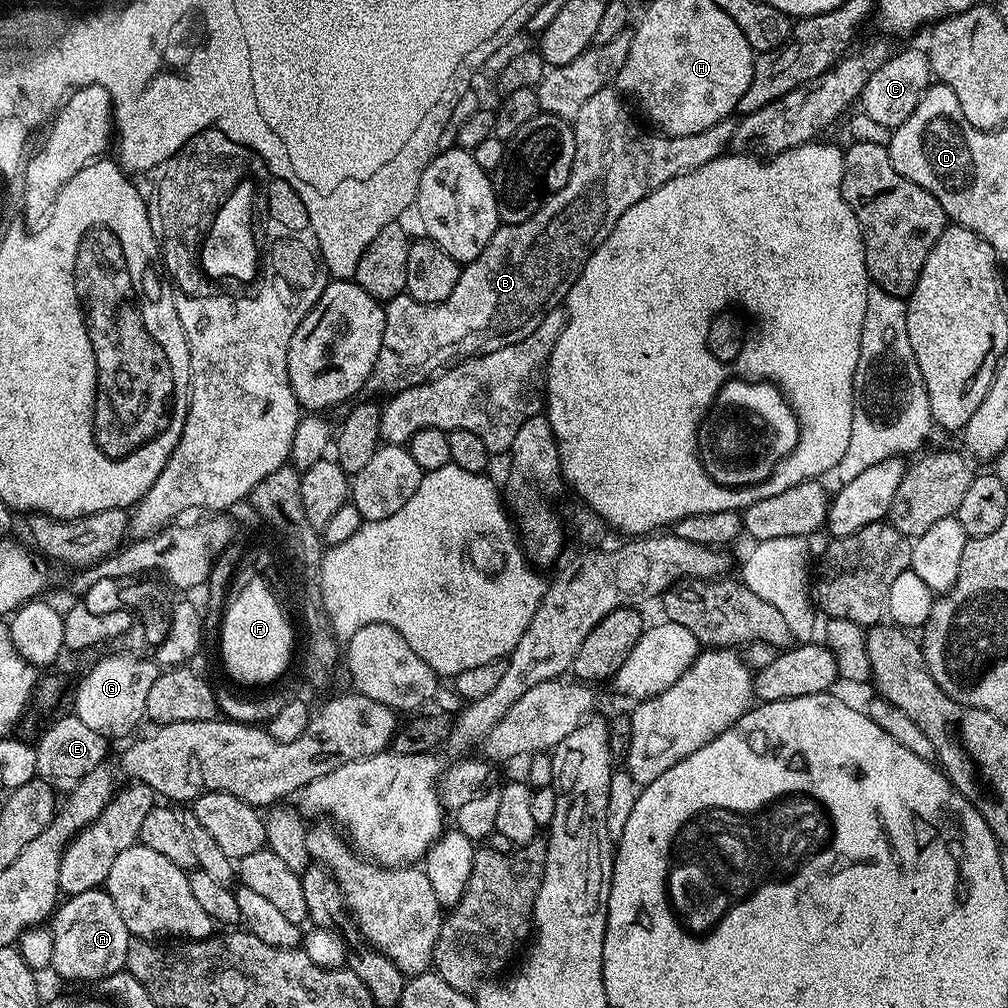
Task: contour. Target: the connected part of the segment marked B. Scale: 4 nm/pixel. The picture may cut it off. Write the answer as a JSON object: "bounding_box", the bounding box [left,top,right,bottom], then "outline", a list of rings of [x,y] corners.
{"bounding_box":[367,86,737,394],"outline":[[[612,86],[598,90],[594,98],[589,98],[582,105],[582,110],[578,110],[575,120],[571,121],[576,149],[566,186],[552,193],[535,214],[526,218],[526,222],[501,224],[482,250],[482,254],[461,267],[458,286],[454,286],[454,291],[450,298],[446,298],[446,302],[423,304],[407,294],[401,294],[383,305],[385,330],[382,333],[382,346],[376,365],[367,380],[368,392],[370,390],[395,394],[425,384],[433,376],[459,364],[469,356],[493,352],[502,346],[522,342],[522,338],[534,334],[534,330],[538,330],[538,326],[553,307],[552,299],[556,295],[560,295],[560,298],[567,297],[573,282],[592,257],[592,251],[608,243],[618,218],[622,218],[622,214],[630,210],[630,206],[634,206],[654,190],[666,186],[670,178],[678,178],[690,170],[698,170],[698,166],[706,166],[706,162],[714,162],[719,156],[725,155],[736,129],[737,121],[729,118],[698,134],[665,136],[659,131],[649,130],[639,119],[636,121],[628,113],[627,107],[629,105],[622,99],[621,93]]]}

